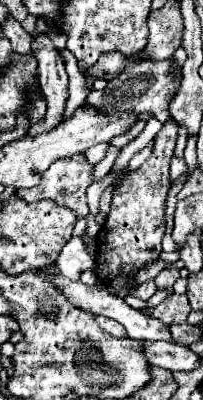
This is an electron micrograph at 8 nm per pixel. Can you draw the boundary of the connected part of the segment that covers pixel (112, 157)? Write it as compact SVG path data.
M110 145L110 147L108 147L106 157L94 166L93 182L101 180L110 172L114 165L114 161L116 161L116 157L118 157L118 153L120 153L120 147L116 147L116 145Z

